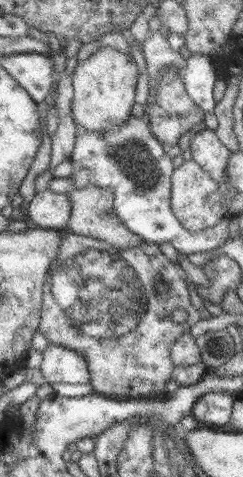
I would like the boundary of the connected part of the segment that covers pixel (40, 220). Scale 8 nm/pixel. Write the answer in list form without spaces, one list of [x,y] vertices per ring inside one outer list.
[[[48,189],[35,192],[28,203],[28,223],[32,227],[52,230],[64,230],[70,217],[70,200],[66,193],[53,193]]]

